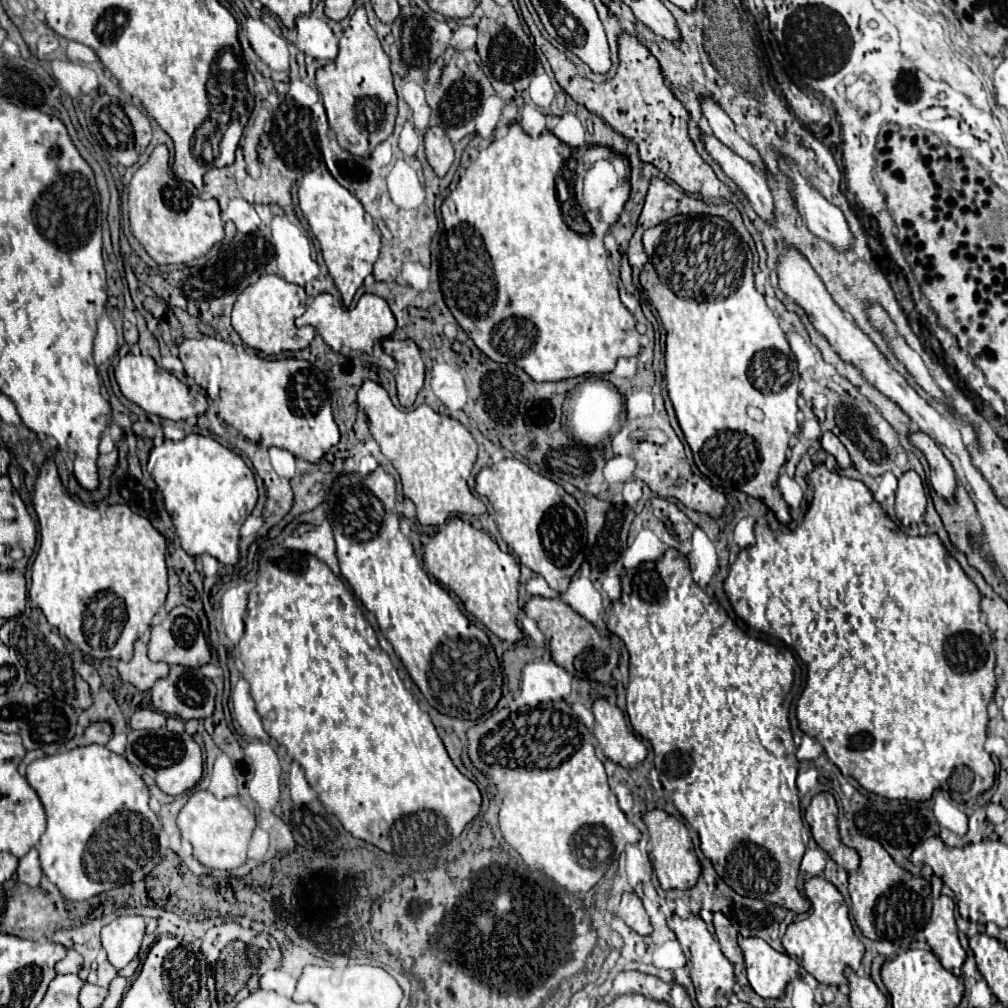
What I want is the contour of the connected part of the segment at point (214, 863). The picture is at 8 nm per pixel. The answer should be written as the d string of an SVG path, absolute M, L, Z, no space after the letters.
M198 790L188 798L176 822L182 838L192 844L194 858L200 864L216 870L234 870L246 862L246 850L256 826L256 818L238 796L218 800L208 790Z

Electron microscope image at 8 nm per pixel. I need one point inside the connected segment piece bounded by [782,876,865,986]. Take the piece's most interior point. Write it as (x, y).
(825, 943)

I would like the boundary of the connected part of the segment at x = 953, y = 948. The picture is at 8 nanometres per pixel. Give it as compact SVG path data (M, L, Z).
M948 896L936 898L929 921L924 927L927 943L946 970L960 968L966 960L966 952L958 942L954 906L954 900Z

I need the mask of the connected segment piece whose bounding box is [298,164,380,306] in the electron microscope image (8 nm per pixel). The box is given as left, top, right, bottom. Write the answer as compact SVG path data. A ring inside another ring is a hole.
M324 164L302 178L298 196L300 196L300 210L310 224L310 230L320 242L324 262L336 288L342 294L342 302L344 306L350 306L356 290L362 286L364 278L372 274L374 262L378 260L380 232L370 214L366 214L362 204L356 200L356 196L352 196L346 188L342 188L332 178L332 174Z

